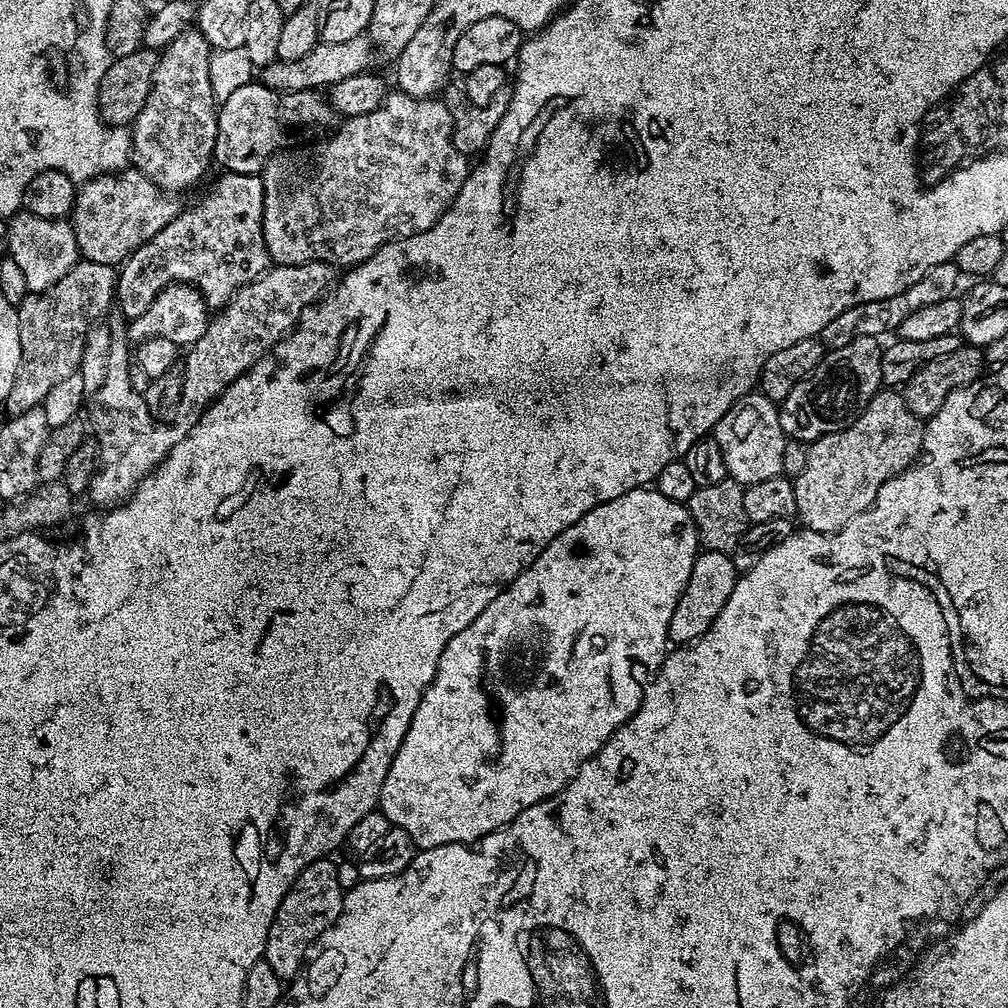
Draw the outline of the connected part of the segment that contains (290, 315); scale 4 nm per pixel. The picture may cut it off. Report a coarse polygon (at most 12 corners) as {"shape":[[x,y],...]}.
{"shape":[[276,264],[232,295],[187,349],[174,422],[130,386],[120,311],[91,397],[116,506],[329,291],[333,265]]}

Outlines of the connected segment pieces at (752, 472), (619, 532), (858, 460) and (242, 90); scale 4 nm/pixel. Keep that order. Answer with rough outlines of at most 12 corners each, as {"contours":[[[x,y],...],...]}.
{"contours":[[[749,392],[714,439],[742,486],[784,471],[777,401]],[[652,486],[454,634],[378,808],[420,850],[638,710],[701,548]],[[881,390],[808,444],[796,516],[836,532],[917,463],[925,421]],[[238,86],[216,113],[215,163],[256,174],[333,119],[319,91]]]}

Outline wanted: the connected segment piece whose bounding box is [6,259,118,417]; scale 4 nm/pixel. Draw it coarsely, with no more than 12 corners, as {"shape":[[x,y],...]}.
{"shape":[[81,259],[18,305],[22,358],[9,417],[80,371],[88,316],[117,269]]}

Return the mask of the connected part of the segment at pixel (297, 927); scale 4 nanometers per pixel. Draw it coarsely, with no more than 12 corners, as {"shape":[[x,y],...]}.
{"shape":[[332,858],[300,871],[274,914],[262,959],[281,982],[340,917]]}

